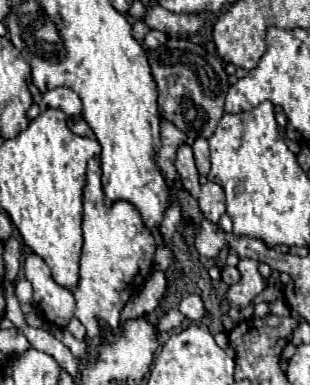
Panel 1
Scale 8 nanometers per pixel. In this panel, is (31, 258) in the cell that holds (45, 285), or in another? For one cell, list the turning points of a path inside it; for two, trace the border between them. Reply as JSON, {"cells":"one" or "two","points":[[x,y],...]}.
{"cells":"one","points":[[34,272]]}

